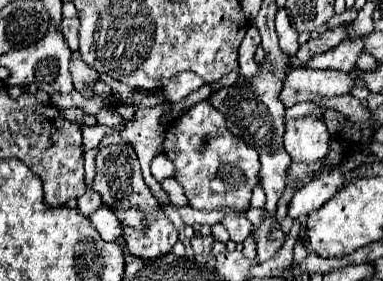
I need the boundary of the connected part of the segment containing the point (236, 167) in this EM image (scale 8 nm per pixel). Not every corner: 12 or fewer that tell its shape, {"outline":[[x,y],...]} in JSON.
{"outline":[[208,101],[170,121],[164,153],[198,211],[244,213],[258,151]]}

